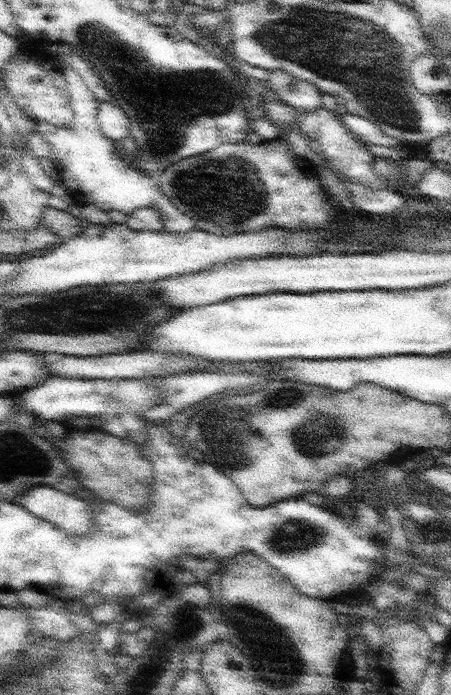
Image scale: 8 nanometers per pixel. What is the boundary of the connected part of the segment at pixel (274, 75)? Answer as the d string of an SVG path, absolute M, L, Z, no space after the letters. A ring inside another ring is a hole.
M284 70L272 71L269 76L274 94L288 106L294 106L296 110L302 110L302 112L314 112L322 106L323 94L320 94L320 90L314 84L302 78L290 76Z

